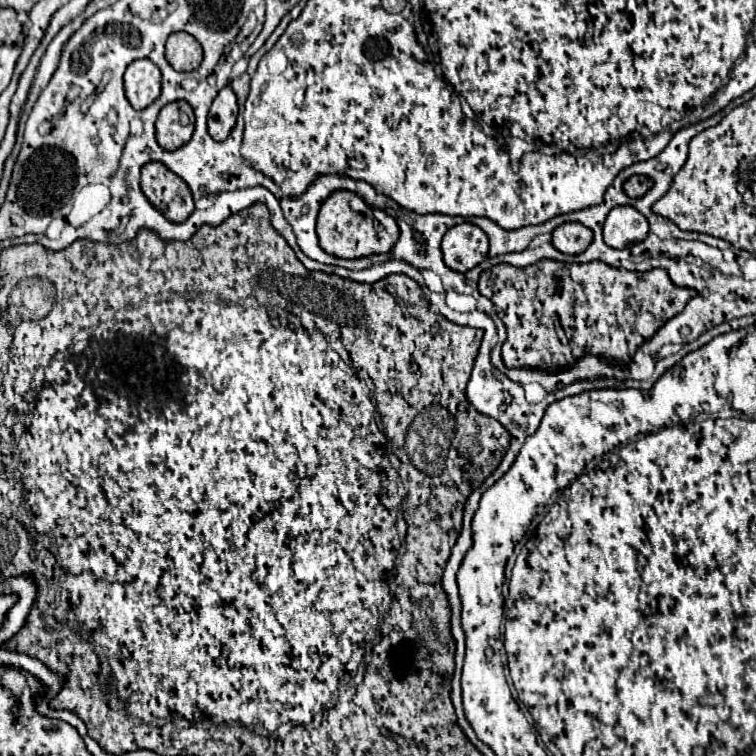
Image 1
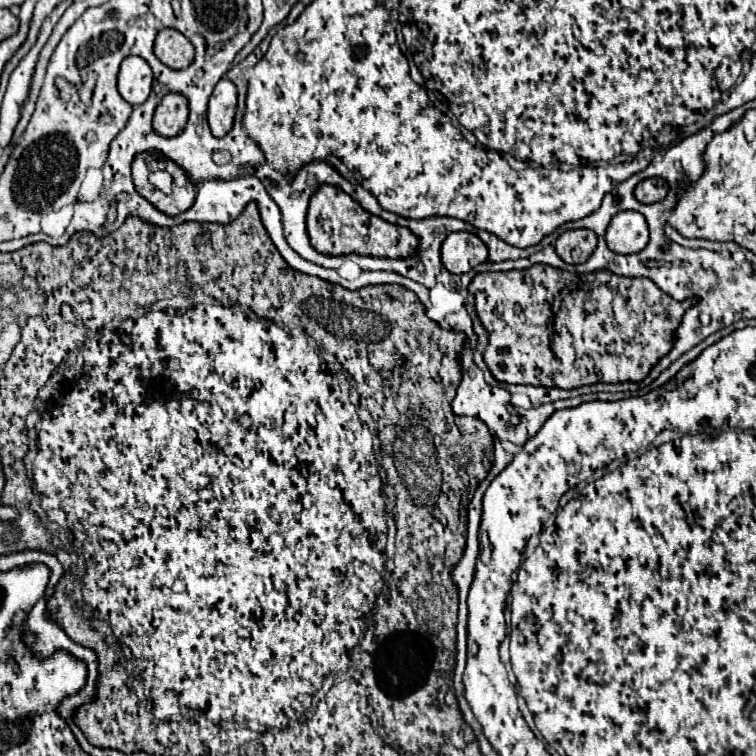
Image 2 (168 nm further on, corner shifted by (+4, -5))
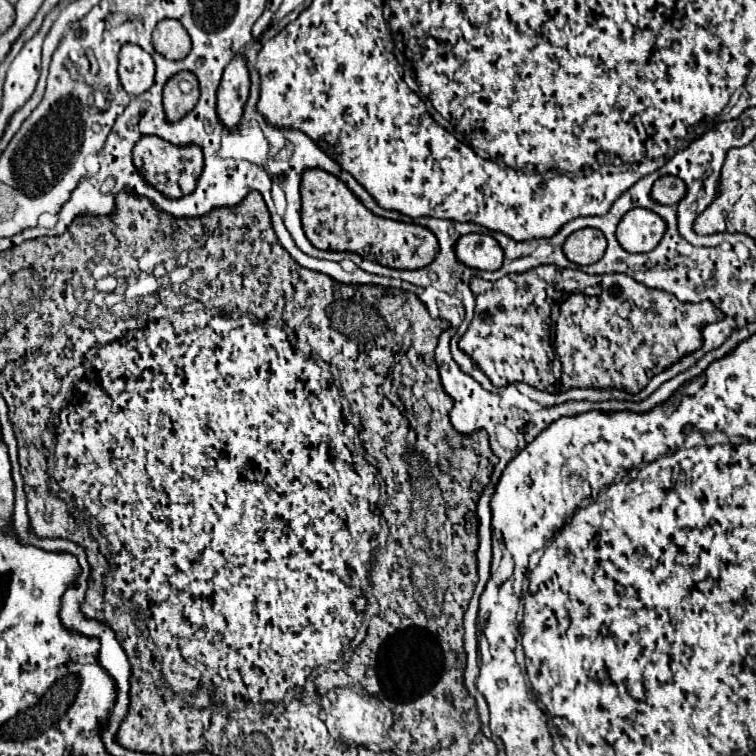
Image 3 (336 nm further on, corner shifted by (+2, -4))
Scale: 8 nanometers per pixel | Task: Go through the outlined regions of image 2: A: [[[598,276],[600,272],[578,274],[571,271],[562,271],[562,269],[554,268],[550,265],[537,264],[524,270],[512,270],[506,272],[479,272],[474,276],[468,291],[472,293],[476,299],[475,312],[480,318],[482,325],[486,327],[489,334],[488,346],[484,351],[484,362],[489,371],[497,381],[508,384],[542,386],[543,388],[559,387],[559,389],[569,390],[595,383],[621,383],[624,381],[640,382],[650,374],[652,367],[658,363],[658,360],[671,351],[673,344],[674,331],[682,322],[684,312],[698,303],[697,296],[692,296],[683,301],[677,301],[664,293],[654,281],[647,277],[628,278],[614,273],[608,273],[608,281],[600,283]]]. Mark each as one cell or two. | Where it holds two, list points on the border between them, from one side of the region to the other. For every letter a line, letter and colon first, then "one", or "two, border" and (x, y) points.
A: one

